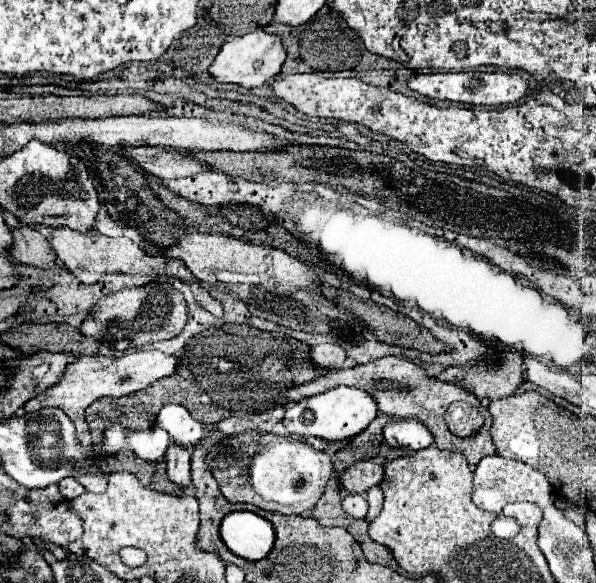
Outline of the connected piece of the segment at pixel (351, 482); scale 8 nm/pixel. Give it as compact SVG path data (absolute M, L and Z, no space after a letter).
M359 460L341 474L341 484L347 492L365 492L383 480L383 466L373 460Z

